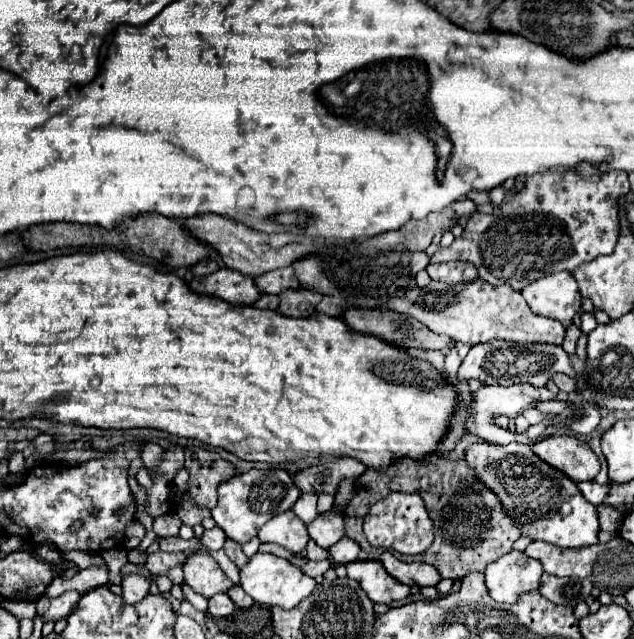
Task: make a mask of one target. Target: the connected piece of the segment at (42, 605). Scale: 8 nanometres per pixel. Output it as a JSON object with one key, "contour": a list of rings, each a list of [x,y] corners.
{"contour":[[[66,591],[62,593],[60,597],[54,597],[54,599],[38,599],[36,605],[38,605],[38,615],[44,619],[44,621],[58,621],[58,619],[64,619],[72,613],[72,609],[76,607],[80,595],[76,591]]]}

